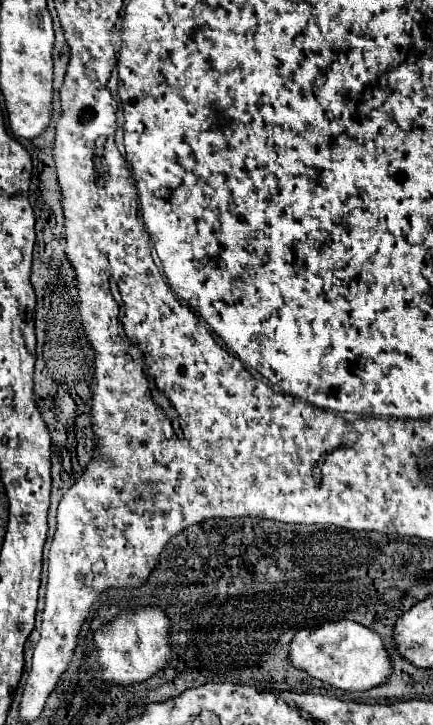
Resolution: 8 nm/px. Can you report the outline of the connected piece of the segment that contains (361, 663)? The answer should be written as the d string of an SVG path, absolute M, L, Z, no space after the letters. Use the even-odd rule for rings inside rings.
M353 621L325 623L317 629L301 629L289 643L289 661L293 667L305 671L331 687L345 691L367 691L383 683L391 675L389 653L381 637Z

